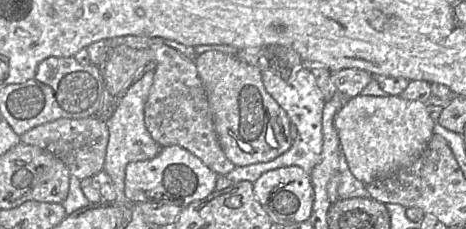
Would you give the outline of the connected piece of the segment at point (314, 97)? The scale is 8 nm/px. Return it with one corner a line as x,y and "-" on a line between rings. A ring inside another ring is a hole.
304,63
294,67
293,71
287,71
286,74
269,69
261,72
261,74
266,91
286,112
291,123
296,126
297,137
289,150
270,162
235,167
228,175
226,175
231,183
241,181
254,183
263,173
287,166
298,166
310,175
310,172
318,164
321,157
323,149
322,115
325,100
316,83
316,79
312,74
311,66

